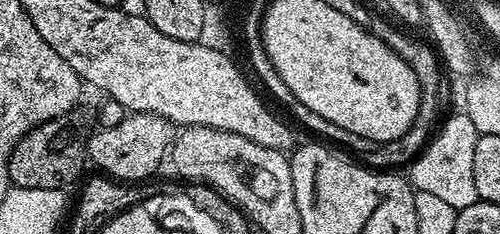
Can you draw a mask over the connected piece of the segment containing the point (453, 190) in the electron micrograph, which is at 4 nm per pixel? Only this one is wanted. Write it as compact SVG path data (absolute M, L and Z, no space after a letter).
M459 112L445 122L438 127L434 137L422 147L418 155L420 158L411 166L409 182L415 190L429 192L438 196L440 200L446 200L458 212L479 201L477 188L473 185L473 148L477 148L480 132L465 112Z

